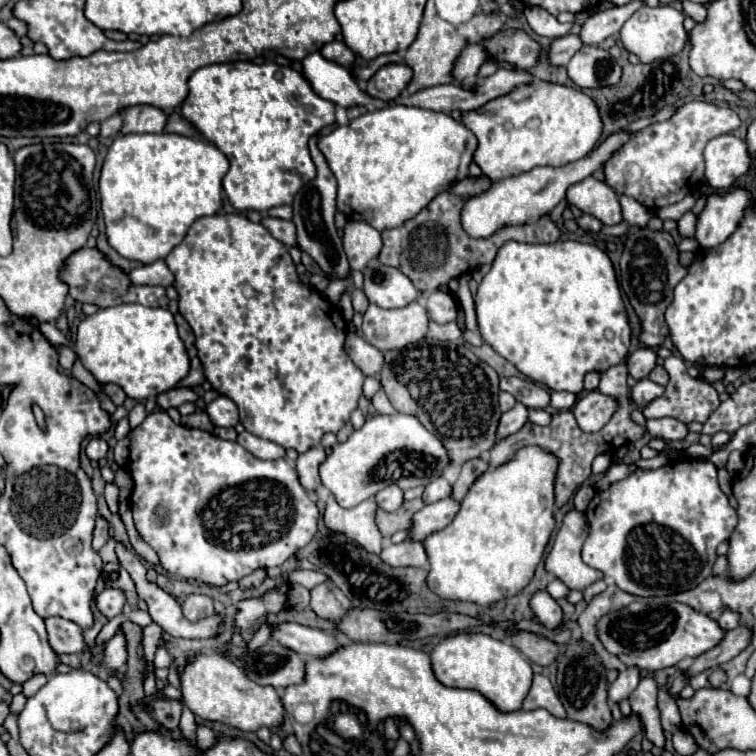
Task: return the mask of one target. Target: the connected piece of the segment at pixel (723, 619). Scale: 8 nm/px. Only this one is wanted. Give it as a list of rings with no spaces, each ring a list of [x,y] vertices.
[[[724,610],[716,622],[720,624],[720,628],[724,632],[730,632],[732,628],[736,628],[740,624],[740,616],[736,612],[732,612],[732,610]]]

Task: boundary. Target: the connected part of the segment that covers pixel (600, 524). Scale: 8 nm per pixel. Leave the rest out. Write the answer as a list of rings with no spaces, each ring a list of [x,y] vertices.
[[[680,458],[656,470],[636,470],[628,478],[614,482],[610,488],[596,492],[590,510],[586,508],[590,536],[582,548],[582,560],[600,570],[606,578],[634,596],[668,596],[684,590],[692,590],[712,574],[712,562],[708,562],[706,540],[722,530],[722,540],[732,534],[738,524],[738,514],[730,506],[728,496],[720,490],[716,466],[710,460]]]

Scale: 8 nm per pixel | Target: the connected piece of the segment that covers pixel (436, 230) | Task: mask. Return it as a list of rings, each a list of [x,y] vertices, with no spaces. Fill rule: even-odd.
[[[488,176],[458,180],[448,190],[440,192],[420,214],[416,214],[404,226],[394,228],[394,230],[384,230],[382,232],[384,248],[378,256],[378,260],[382,264],[398,268],[402,274],[406,274],[412,280],[412,284],[420,292],[426,292],[426,290],[436,290],[438,286],[446,286],[452,278],[460,278],[462,274],[468,274],[482,264],[492,264],[498,248],[506,240],[530,242],[530,244],[550,244],[550,242],[560,240],[560,230],[548,214],[540,216],[536,222],[530,222],[530,224],[504,226],[498,232],[494,232],[490,238],[484,238],[484,240],[468,236],[462,228],[464,202],[468,202],[472,196],[476,196],[480,192],[486,192],[490,186],[492,186],[492,180]]]

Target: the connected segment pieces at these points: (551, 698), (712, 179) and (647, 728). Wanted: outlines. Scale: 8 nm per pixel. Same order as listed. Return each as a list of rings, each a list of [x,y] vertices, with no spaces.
[[[534,674],[534,680],[532,680],[532,688],[528,692],[528,696],[524,698],[524,704],[522,704],[524,710],[536,710],[536,708],[544,708],[548,710],[550,714],[558,716],[558,718],[564,718],[566,712],[550,684],[550,680],[546,676],[540,676],[540,674]]]
[[[732,134],[712,138],[704,150],[704,160],[706,182],[718,190],[728,190],[742,174],[748,172],[752,162],[744,140]]]
[[[644,678],[638,688],[632,692],[630,706],[632,712],[640,718],[642,728],[646,738],[662,748],[664,746],[664,734],[662,734],[662,726],[660,726],[660,716],[658,716],[658,708],[656,708],[656,694],[658,694],[658,686],[652,678]]]

